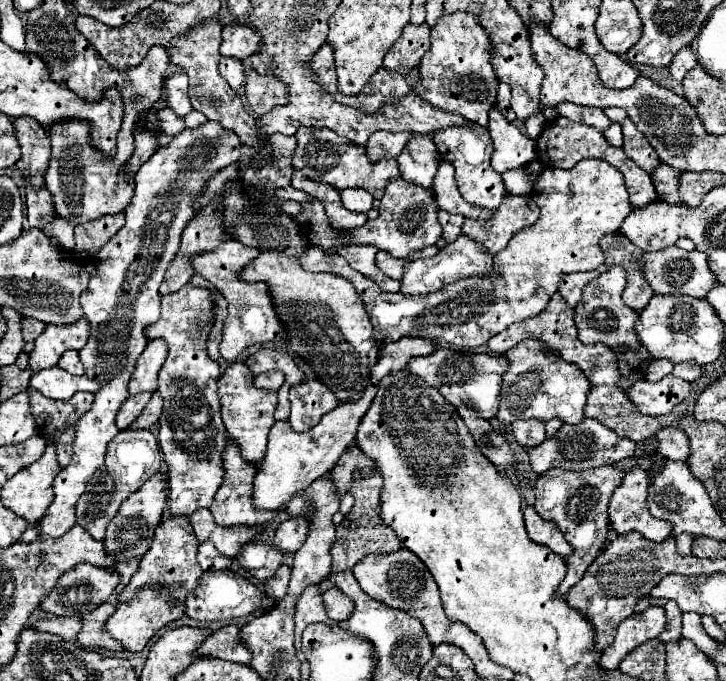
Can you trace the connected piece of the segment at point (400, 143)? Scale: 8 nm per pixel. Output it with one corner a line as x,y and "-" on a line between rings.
377,131
375,135
369,137
365,149
367,155
371,157
371,161
379,161
379,159
393,159
397,157
405,147
407,141
413,137
415,133
389,133
389,131

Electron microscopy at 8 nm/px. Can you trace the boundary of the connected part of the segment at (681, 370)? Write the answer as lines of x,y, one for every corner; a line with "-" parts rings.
693,361
679,363
679,365
675,365
673,375
675,375
675,377
681,377
681,379
685,379
685,381
697,381
697,379
703,375
703,367
697,365
697,363
693,363

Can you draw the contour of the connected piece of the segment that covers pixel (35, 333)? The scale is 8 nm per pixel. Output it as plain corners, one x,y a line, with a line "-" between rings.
24,317
21,326
23,338
27,343
33,343
33,341
39,337
39,333
45,329
43,323
27,317

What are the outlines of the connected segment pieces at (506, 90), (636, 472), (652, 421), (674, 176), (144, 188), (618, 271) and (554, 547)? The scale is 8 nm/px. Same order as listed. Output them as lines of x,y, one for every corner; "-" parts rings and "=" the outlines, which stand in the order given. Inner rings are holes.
499,83
499,93
497,93
497,107
501,109
501,113
507,117
507,121
515,121
515,113
511,109
511,87
505,83
=
651,451
649,453
651,459
651,467
643,469
643,467
633,467
621,481
621,485
615,489
611,501
609,501
609,517
611,517
611,527
617,533
629,533
629,531
639,531
643,533
643,537
647,537
649,541
663,541
671,535
671,525
663,519
655,519
651,517
649,509
647,509
647,489
651,485
651,477
661,469
661,455
659,451
=
609,385
591,387
585,405
585,417
601,421
617,435
637,443
655,437
655,433
661,429
657,417
641,415
619,387
=
659,163
653,169
651,179
653,179
653,185
657,189
659,199
663,199
667,203
681,203
681,197
677,193
677,179
679,179
679,175
681,173
677,169
671,169
665,163
=
201,125
195,129
183,129
181,133
173,135
171,141
161,145
153,153
153,157
135,175
135,195
131,199
131,205
127,205
127,209
125,209
123,229
119,229
119,233
115,237
111,237
111,241
107,245
103,245
103,249
99,249
99,253
87,265
91,279
89,279
89,287
81,295
81,305
83,305
85,317
91,321
91,335
89,335
87,345
79,351
79,355
81,355
81,363
85,365
85,375
91,377
93,381
97,381
101,385
101,389
95,393
95,401
93,401
91,409
75,425
73,459
65,469
61,469
61,473
53,481
55,499
49,505
43,519
39,521
40,536
61,537
67,533
67,529
71,529
75,525
75,503
83,495
89,479
103,465
105,453
107,453
105,449
107,449
109,441
113,441
115,435
119,433
119,429
115,425
115,415
117,415
119,407
123,405
123,401
127,399
127,383
133,375
137,357
143,353
143,349
147,345
147,341
143,337
143,327
147,327
159,319
159,311
161,311
159,285
163,281
163,275
165,275
171,259
179,251
183,229
195,215
193,203
197,197
201,197
205,193
205,185
207,185
209,177
213,177
215,173
219,173
219,169
223,169
239,159
241,159
241,141
231,131
205,131
205,125
=
611,267
603,275
599,275
595,281
591,281
583,289
583,299
575,307
575,325
579,329
579,339
589,343
605,343
611,349
639,349
641,343
635,333
635,321
639,321
639,311
629,309
621,301
621,293
626,287
626,273
623,267
-
583,303
583,307
581,307
=
527,505
523,513
525,513
527,533
535,543
547,545
553,553
557,553
561,557
571,555
571,545
563,539
563,533
559,531
559,527
553,521
539,517
539,513
535,513
535,507
531,507
531,505

